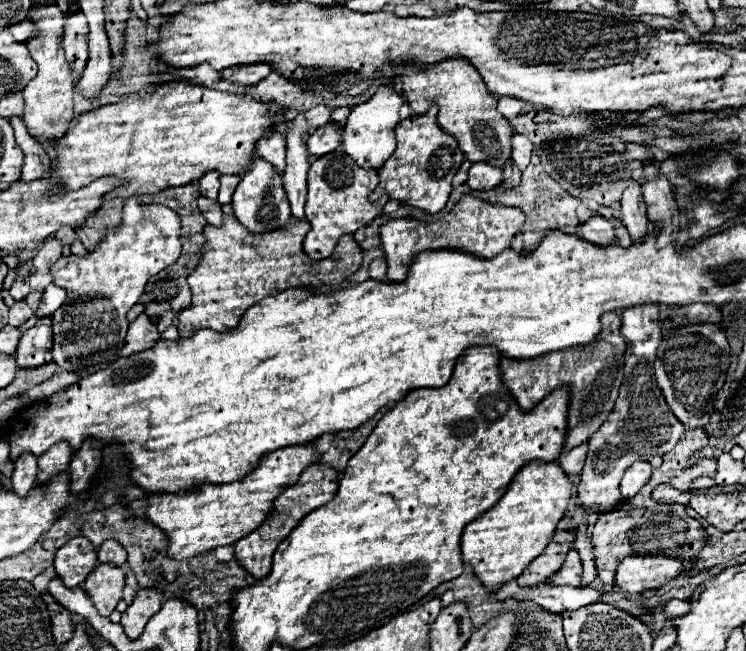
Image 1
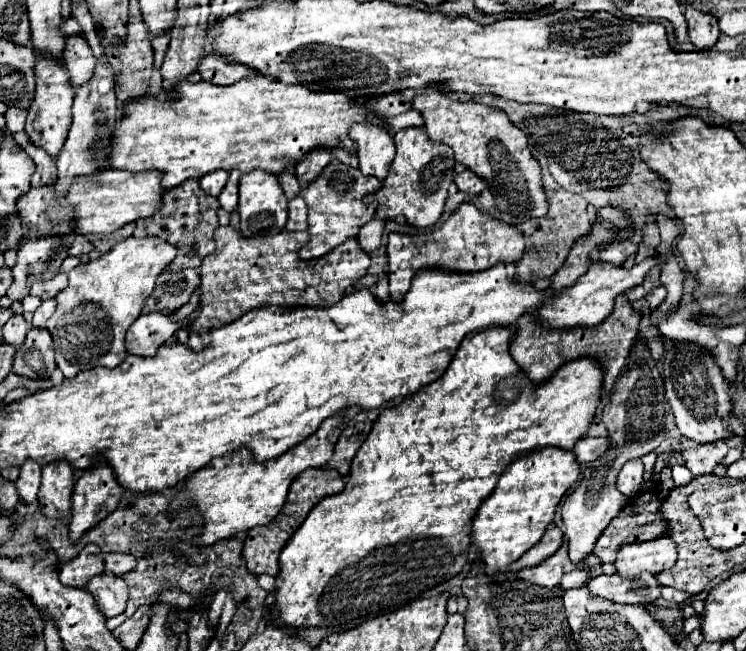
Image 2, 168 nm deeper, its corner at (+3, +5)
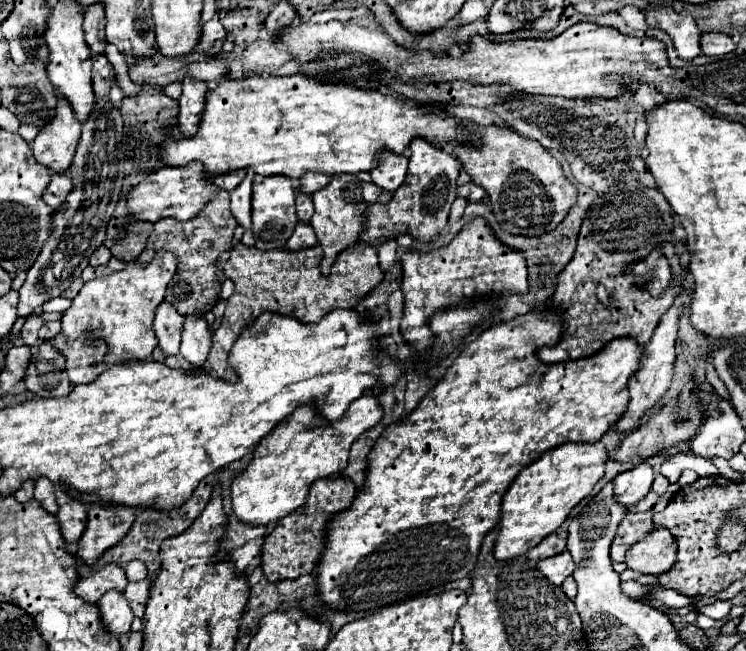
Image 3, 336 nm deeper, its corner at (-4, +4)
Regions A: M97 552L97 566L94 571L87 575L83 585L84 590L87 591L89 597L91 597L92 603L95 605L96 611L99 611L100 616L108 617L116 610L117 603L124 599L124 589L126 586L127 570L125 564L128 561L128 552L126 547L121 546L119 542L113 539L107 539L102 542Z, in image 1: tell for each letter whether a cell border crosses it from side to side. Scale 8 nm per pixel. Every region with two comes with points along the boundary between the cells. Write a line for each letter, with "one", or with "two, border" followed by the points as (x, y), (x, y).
A: two, border (98, 563), (107, 562), (115, 566), (124, 566)

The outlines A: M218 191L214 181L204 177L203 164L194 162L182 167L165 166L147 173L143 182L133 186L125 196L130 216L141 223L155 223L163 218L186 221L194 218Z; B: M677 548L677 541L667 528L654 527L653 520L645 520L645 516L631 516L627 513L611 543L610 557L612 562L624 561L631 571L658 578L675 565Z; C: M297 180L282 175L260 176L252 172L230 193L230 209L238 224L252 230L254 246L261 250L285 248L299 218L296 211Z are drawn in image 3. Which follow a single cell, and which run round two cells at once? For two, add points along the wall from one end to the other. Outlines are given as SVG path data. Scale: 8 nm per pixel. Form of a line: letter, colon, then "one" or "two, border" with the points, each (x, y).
A: one
B: two, border (654, 527), (649, 534), (637, 541), (625, 553), (624, 560)
C: two, border (254, 175), (251, 182), (250, 229)

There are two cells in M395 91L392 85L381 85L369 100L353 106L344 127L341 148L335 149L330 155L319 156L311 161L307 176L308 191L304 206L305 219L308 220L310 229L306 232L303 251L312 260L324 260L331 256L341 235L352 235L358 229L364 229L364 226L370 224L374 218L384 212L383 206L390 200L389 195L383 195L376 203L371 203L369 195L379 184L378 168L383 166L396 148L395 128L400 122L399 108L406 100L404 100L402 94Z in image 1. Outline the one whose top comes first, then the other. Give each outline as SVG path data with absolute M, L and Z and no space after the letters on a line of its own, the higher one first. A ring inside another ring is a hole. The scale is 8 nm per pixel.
M381 85L366 102L353 106L343 132L341 149L351 156L357 165L378 171L396 148L395 128L400 122L399 108L406 100L395 92L392 85Z
M341 148L335 149L330 155L313 158L308 170L308 191L304 206L305 219L310 224L303 242L305 255L315 261L328 258L333 254L341 235L352 235L358 229L364 229L364 226L382 214L383 206L390 196L383 195L376 203L369 201L369 195L378 184L378 171L357 165Z

